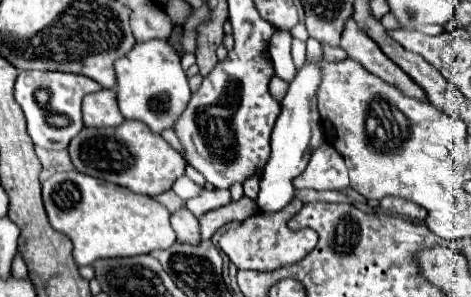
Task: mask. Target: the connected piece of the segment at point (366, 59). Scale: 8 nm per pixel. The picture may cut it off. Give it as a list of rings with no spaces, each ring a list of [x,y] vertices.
[[[354,18],[346,20],[340,48],[346,50],[348,58],[360,62],[368,72],[380,76],[388,84],[394,84],[408,96],[414,96],[418,100],[426,98],[422,88],[418,88],[418,84],[414,84],[414,80],[410,80],[410,76],[406,76],[406,72],[402,72],[402,68],[398,68],[386,54],[382,54],[378,44],[374,40],[370,40],[370,36],[366,36],[366,32],[362,32],[358,28]]]

